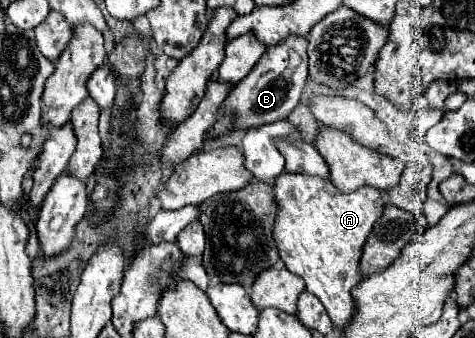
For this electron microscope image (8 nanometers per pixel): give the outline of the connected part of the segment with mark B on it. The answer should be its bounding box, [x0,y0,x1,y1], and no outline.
[222,36,308,130]

